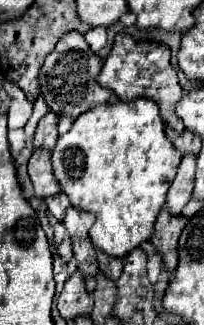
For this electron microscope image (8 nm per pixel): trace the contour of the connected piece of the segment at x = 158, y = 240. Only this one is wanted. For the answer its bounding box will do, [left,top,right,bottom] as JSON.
[151,210,187,274]

